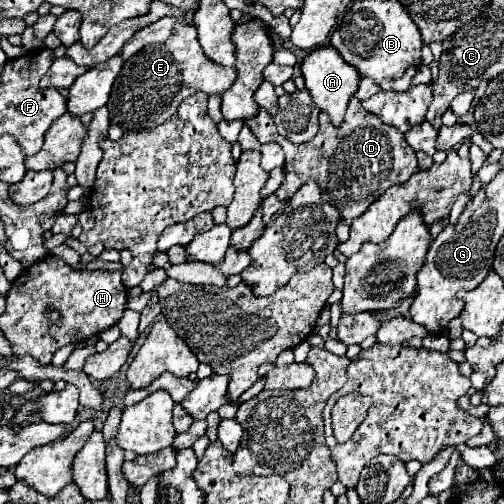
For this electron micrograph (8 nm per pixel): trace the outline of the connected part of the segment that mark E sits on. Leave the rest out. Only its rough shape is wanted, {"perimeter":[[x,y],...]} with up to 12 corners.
{"perimeter":[[181,19],[123,65],[107,103],[123,131],[153,129],[235,69],[207,59]]}

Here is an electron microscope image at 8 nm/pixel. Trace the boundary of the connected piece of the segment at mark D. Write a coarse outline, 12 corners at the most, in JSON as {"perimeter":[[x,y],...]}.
{"perimeter":[[351,99],[285,151],[279,199],[311,179],[337,185],[351,223],[417,171],[403,133]]}

